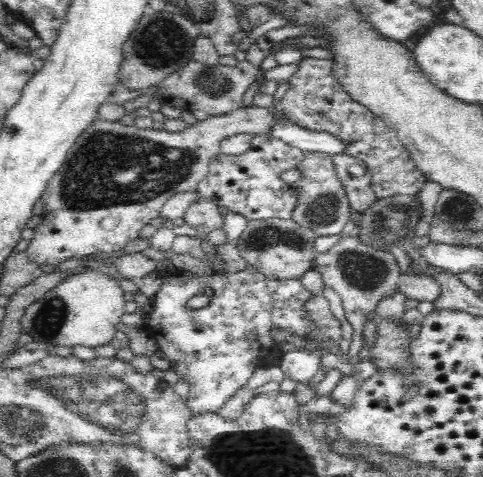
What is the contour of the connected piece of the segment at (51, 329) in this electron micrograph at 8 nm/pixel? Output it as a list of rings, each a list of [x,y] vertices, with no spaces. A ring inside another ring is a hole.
[[[88,271],[65,280],[65,283],[53,288],[45,296],[30,304],[23,311],[23,316],[20,316],[20,331],[31,336],[33,342],[37,342],[40,347],[43,344],[53,344],[53,346],[65,346],[65,348],[77,348],[77,346],[99,348],[107,344],[116,344],[117,324],[125,313],[124,293],[118,282],[109,280],[102,272]]]

